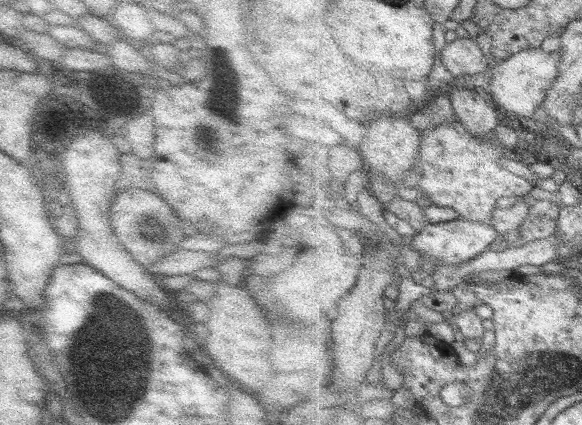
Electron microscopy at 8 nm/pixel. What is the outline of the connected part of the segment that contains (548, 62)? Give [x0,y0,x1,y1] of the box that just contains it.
[485,47,563,121]

